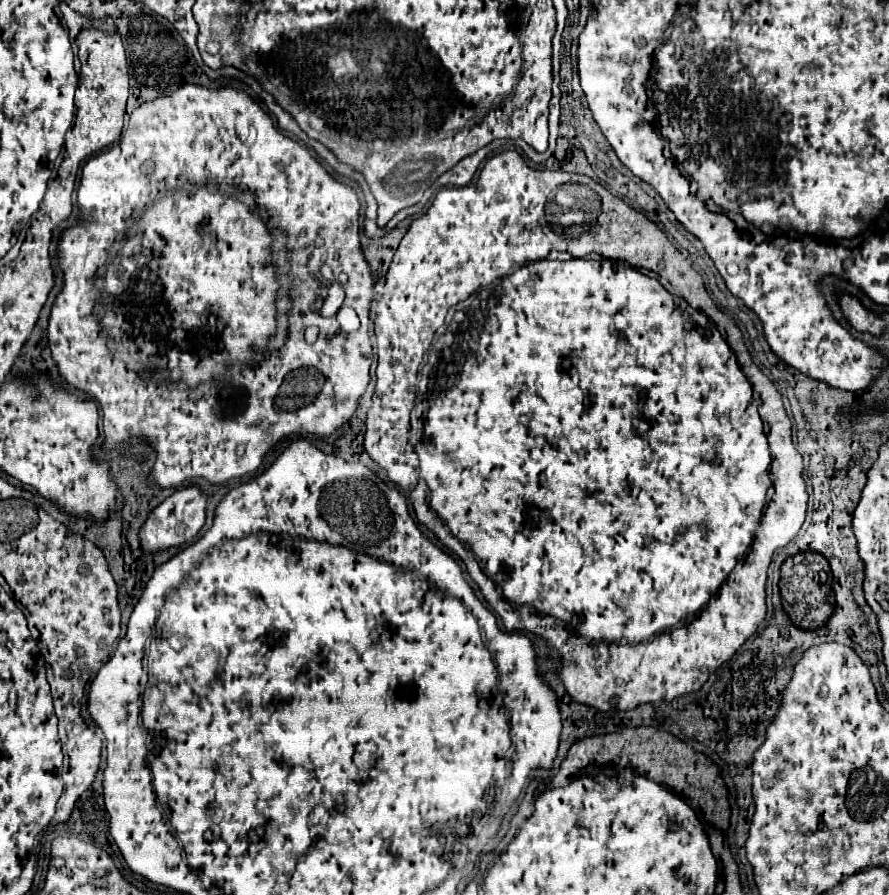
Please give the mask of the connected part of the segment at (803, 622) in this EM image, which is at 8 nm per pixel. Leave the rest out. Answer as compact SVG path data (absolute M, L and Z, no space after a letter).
M804 551L794 557L788 557L780 569L780 595L782 605L794 625L802 629L818 629L830 619L834 611L834 591L832 591L832 573L824 555L816 551Z

